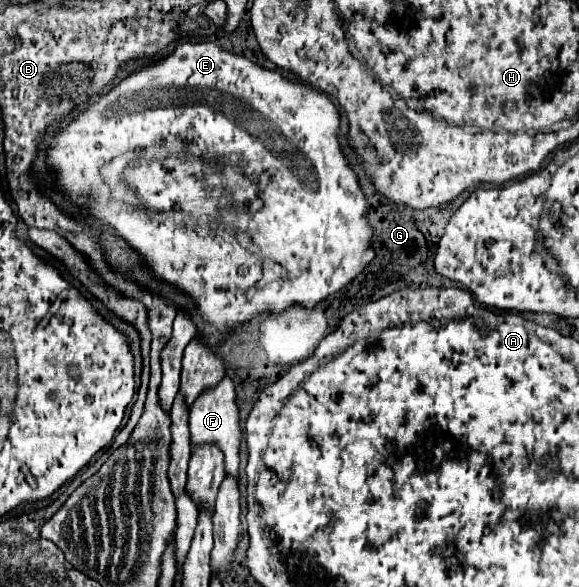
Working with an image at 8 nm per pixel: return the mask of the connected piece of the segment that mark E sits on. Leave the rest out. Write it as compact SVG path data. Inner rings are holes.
M187 41L177 45L167 59L129 75L119 87L111 89L71 121L47 149L47 163L57 171L57 189L69 195L71 201L89 207L93 217L119 231L119 235L145 257L147 267L157 277L181 287L197 301L201 315L213 325L213 329L227 331L249 321L247 309L239 309L241 295L235 291L255 285L250 283L249 253L237 239L241 229L235 225L223 225L221 221L189 229L177 221L151 221L151 211L143 209L143 205L111 203L109 193L103 189L99 179L99 169L119 155L141 155L149 147L165 145L165 135L177 135L185 151L199 151L207 161L213 161L219 167L229 165L253 183L257 183L269 167L275 167L275 193L265 193L263 209L251 215L245 233L263 259L271 257L281 267L281 275L275 279L275 311L283 311L293 303L313 307L357 277L375 257L375 251L371 249L367 201L355 173L349 169L339 149L339 113L325 94L313 87L293 83L275 71L265 71L245 57L223 51L215 43ZM271 105L275 121L263 121L263 117L271 117Z

